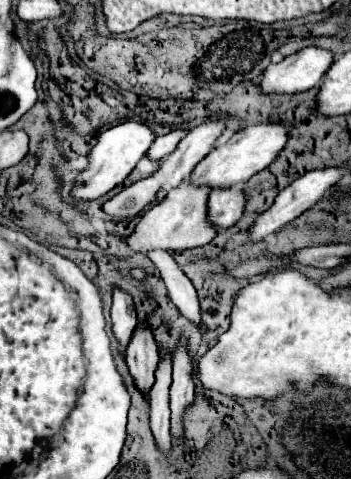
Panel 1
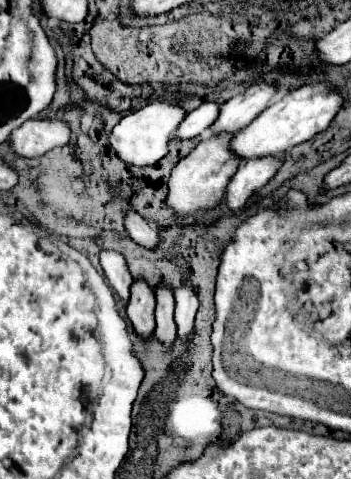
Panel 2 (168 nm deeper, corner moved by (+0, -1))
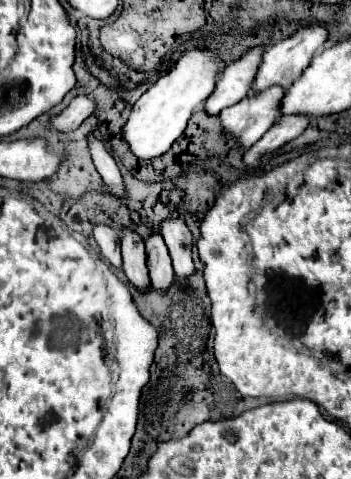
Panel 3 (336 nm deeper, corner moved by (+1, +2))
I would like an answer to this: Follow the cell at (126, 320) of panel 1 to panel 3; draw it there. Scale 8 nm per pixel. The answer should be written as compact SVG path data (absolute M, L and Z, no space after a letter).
M107 224L93 226L93 238L101 248L101 254L115 266L121 268L121 250L119 250L119 232Z

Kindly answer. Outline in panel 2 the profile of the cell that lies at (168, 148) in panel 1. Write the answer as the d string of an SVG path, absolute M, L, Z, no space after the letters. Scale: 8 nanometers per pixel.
M206 101L198 109L194 109L192 113L188 113L184 117L184 121L178 125L178 129L176 129L176 133L172 137L178 139L178 141L194 139L202 131L206 131L206 127L210 127L210 123L214 123L216 117L218 117L218 105Z

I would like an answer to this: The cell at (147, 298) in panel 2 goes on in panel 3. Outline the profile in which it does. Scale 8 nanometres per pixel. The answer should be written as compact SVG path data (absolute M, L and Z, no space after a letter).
M131 228L121 230L121 254L123 254L123 272L129 282L135 284L141 292L149 288L149 272L145 264L145 244L143 238Z

